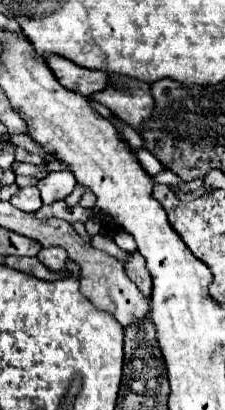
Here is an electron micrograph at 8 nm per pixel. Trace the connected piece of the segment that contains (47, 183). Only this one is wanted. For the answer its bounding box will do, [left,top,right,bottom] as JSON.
[37,170,77,204]

